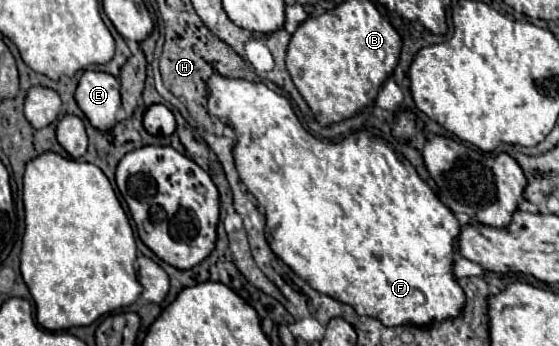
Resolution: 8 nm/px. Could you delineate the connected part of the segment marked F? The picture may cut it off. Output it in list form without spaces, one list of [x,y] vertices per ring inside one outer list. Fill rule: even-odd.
[[[213,74],[209,78],[209,82],[207,82],[207,92],[209,92],[209,100],[207,100],[209,114],[213,114],[213,116],[227,114],[229,126],[237,134],[235,148],[233,148],[235,168],[239,172],[241,182],[247,186],[247,192],[251,192],[257,198],[259,206],[265,212],[265,220],[267,220],[267,224],[265,224],[265,238],[267,238],[271,250],[297,276],[307,280],[309,286],[313,286],[317,292],[329,294],[331,298],[353,306],[359,316],[373,316],[373,318],[377,318],[385,326],[403,326],[403,324],[427,326],[427,324],[431,324],[435,320],[443,322],[447,318],[459,316],[459,312],[463,310],[463,304],[465,304],[465,294],[459,288],[459,284],[455,282],[455,276],[453,276],[451,268],[453,268],[453,244],[455,244],[459,232],[461,232],[461,226],[455,220],[453,212],[447,206],[443,206],[439,202],[439,198],[433,194],[433,190],[419,178],[417,170],[411,166],[411,162],[407,158],[397,154],[383,138],[365,130],[353,131],[345,140],[341,140],[337,144],[323,142],[323,140],[311,136],[301,126],[301,122],[299,122],[291,102],[285,96],[269,90],[263,82],[249,82],[249,80],[241,80],[241,78],[225,78],[221,74]]]

